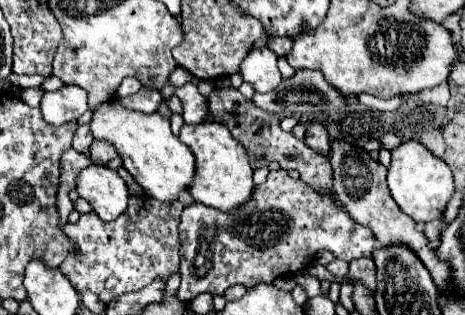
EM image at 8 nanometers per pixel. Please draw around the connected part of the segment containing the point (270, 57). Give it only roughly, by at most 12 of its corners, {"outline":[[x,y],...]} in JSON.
{"outline":[[255,48],[239,72],[255,92],[281,82],[277,54]]}

